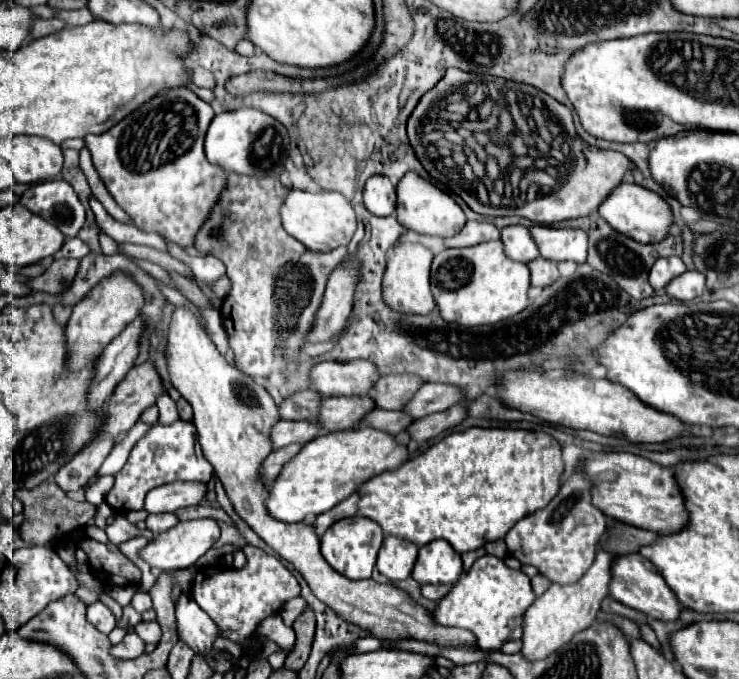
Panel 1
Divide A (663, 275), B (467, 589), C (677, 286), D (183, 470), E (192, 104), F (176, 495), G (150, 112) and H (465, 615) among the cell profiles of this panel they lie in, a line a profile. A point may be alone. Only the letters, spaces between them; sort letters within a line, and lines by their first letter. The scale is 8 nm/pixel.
A
B H
C
D
E G
F

